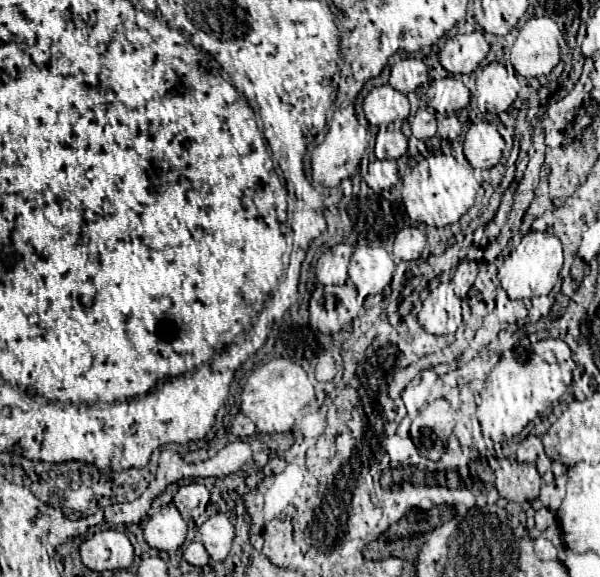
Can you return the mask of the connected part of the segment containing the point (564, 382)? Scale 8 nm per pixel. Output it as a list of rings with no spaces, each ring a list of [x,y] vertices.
[[[544,339],[532,345],[526,361],[516,357],[502,357],[490,371],[484,389],[480,393],[478,421],[492,441],[506,441],[516,437],[532,419],[544,413],[554,401],[558,401],[572,383],[572,351],[562,339]]]

